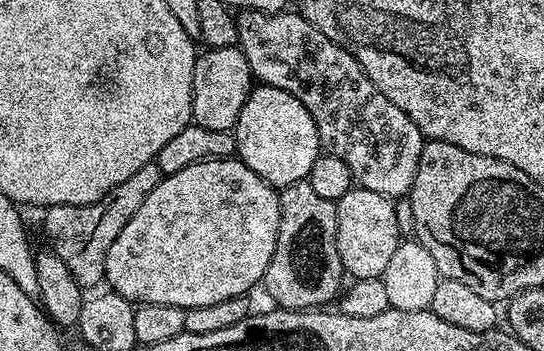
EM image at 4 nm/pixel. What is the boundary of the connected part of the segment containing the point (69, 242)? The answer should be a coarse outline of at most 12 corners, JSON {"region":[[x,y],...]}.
{"region":[[140,166],[100,202],[45,209],[49,251],[83,289],[163,174]]}

